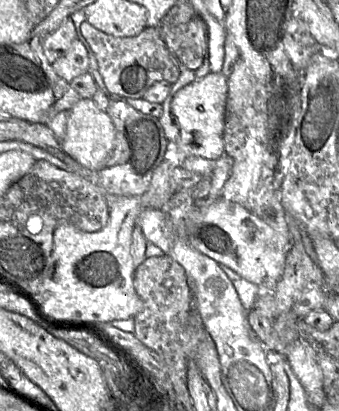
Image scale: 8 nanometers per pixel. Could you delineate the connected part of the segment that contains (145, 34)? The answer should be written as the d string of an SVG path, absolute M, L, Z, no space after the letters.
M85 20L80 25L80 30L95 54L109 96L142 98L153 84L166 81L173 85L180 77L177 60L164 43L158 26L146 27L133 37L114 37Z

